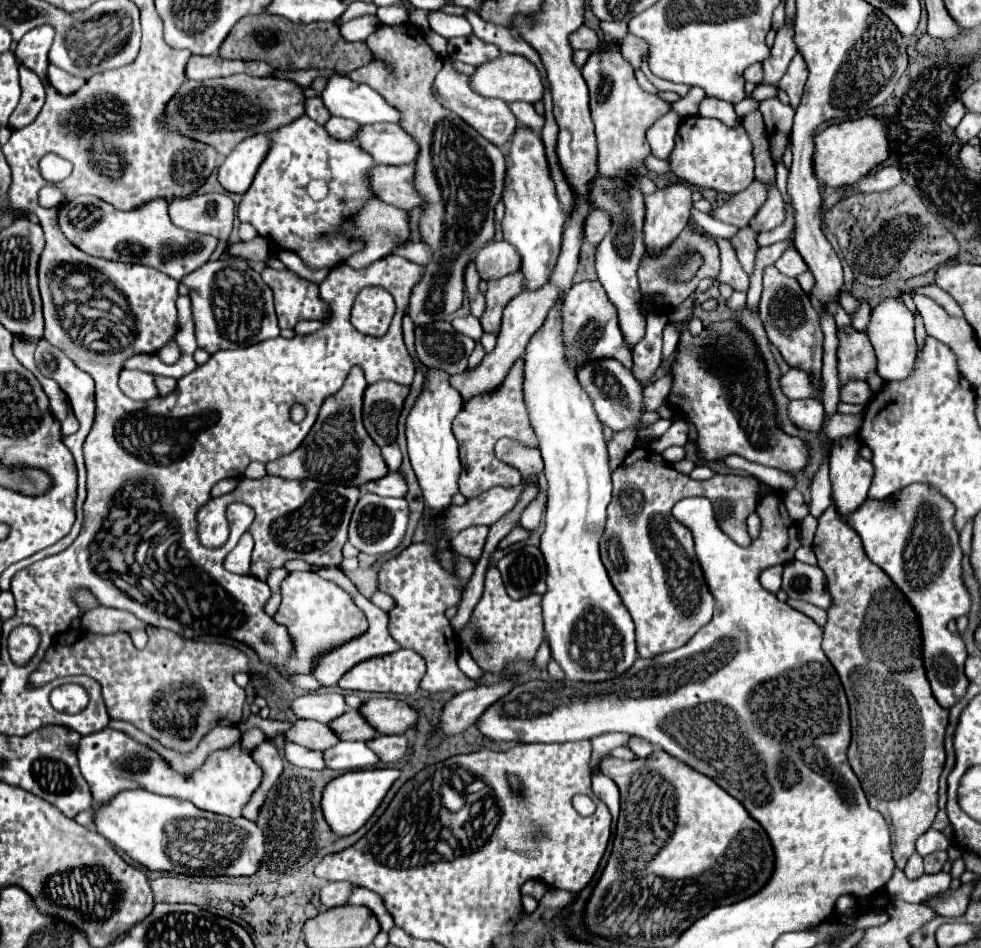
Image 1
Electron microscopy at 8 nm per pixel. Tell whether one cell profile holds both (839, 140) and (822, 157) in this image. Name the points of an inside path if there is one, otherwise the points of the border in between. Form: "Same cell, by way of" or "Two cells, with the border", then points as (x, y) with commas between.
Same cell, by way of (831, 146)

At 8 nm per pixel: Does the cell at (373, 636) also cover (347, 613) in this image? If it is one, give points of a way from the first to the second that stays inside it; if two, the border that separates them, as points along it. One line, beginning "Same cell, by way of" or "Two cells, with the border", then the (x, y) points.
Two cells, with the border (342, 646), (363, 634), (369, 628), (369, 622), (365, 618), (365, 613), (354, 603), (352, 596), (340, 587)

